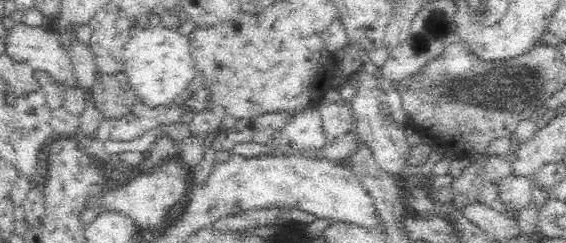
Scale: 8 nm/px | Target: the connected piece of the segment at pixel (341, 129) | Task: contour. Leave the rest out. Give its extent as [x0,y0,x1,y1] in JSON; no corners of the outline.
[317,100,356,146]

